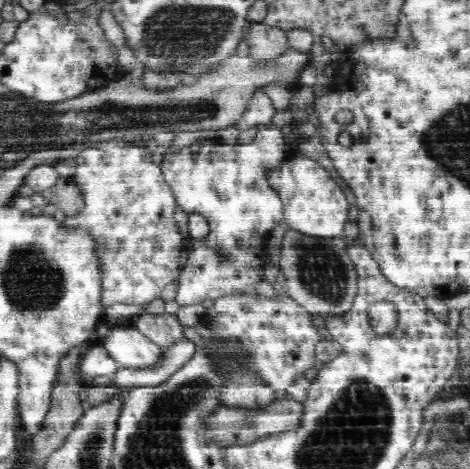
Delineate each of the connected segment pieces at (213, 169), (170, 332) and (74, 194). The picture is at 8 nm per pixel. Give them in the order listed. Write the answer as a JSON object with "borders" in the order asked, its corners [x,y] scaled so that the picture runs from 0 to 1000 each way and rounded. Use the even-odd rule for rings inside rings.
{"borders":[[[[566,267],[555,277],[549,277],[543,294],[532,303],[532,307],[506,307],[479,303],[468,305],[464,296],[430,296],[423,305],[413,305],[404,313],[389,313],[383,320],[353,320],[351,330],[347,335],[347,343],[343,345],[343,362],[349,371],[349,382],[357,397],[364,399],[368,407],[368,416],[372,418],[377,439],[381,439],[391,452],[400,456],[409,454],[426,454],[430,461],[438,463],[443,471],[447,495],[443,495],[443,503],[438,507],[430,507],[430,512],[409,510],[404,520],[404,533],[400,537],[402,548],[396,554],[396,563],[389,567],[387,576],[383,576],[381,584],[381,606],[372,633],[372,642],[383,652],[396,652],[396,648],[430,648],[434,640],[460,640],[460,635],[468,635],[477,629],[487,629],[494,625],[528,625],[540,627],[545,618],[540,614],[540,606],[545,601],[553,601],[562,588],[562,569],[572,559],[570,537],[566,533],[566,507],[570,507],[570,499],[587,486],[587,480],[594,473],[602,471],[602,435],[600,424],[591,418],[572,392],[572,369],[581,362],[579,358],[587,358],[600,350],[602,341],[609,337],[609,307],[604,301],[604,288],[596,275],[583,271],[581,267]]],[[[306,667],[281,684],[298,710],[345,742],[360,740],[391,719],[389,697],[377,674],[362,667]]],[[[128,377],[121,392],[94,409],[94,422],[121,439],[128,463],[162,461],[177,446],[179,420],[170,416],[168,397],[153,380]]]]}

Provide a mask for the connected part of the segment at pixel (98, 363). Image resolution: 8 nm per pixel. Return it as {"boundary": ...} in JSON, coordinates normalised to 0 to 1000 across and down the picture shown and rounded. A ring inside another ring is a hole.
{"boundary":[[[191,736],[177,757],[168,789],[185,814],[228,812],[253,787],[251,772],[226,751],[219,738],[196,742]]]}

